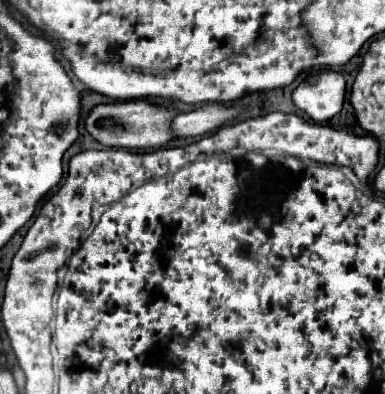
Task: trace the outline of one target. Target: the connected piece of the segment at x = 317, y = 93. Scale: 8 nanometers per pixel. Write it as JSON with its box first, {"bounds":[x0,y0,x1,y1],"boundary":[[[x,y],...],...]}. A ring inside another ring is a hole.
{"bounds":[294,69,346,121],"boundary":[[[324,69],[314,75],[308,75],[294,91],[294,103],[312,119],[312,121],[328,121],[336,113],[340,113],[346,95],[346,79],[332,71]]]}

